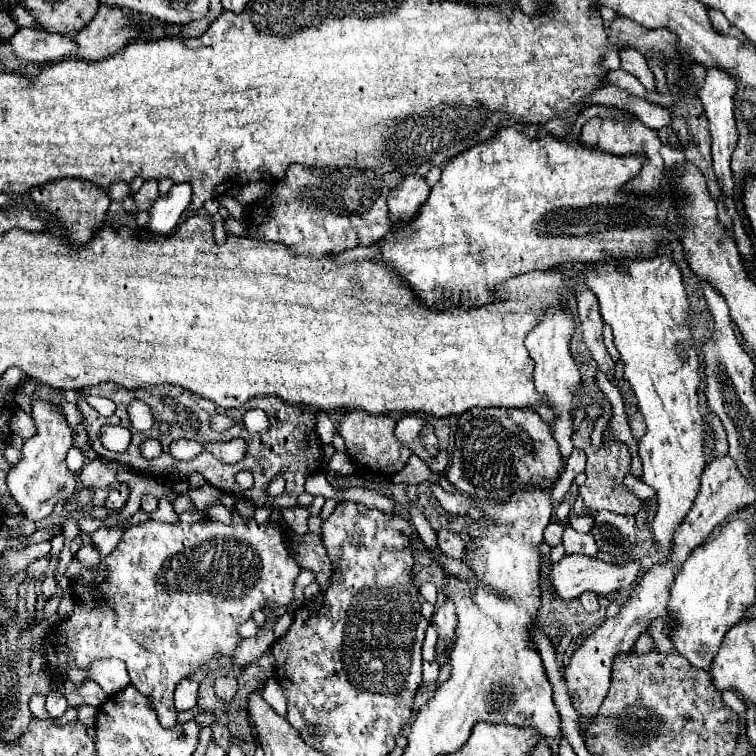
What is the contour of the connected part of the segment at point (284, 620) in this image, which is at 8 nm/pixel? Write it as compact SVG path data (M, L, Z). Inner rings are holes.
M285 613L285 615L281 615L279 617L279 621L277 621L277 625L275 625L275 637L279 639L279 637L283 637L287 631L289 631L289 627L291 627L291 623L293 623L293 615L291 613Z

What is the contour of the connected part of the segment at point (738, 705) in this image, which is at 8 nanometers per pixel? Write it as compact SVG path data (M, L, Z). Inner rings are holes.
M725 691L721 694L725 705L731 707L739 715L744 715L747 707L743 701L732 691Z

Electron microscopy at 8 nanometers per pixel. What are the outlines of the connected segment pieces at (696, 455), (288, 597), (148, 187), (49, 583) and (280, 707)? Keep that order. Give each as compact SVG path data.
M659 247L659 255L653 259L635 259L621 263L597 263L593 269L587 267L587 285L597 295L603 321L611 325L615 347L625 365L625 379L635 391L639 413L647 423L645 435L639 439L639 457L643 463L643 481L655 489L657 513L653 519L655 541L663 551L673 547L673 537L677 527L683 523L693 507L695 495L699 491L699 479L707 467L705 455L705 419L699 401L699 355L693 343L693 331L689 327L689 299L681 283L681 271L673 263L667 247Z
M233 511L233 521L231 525L223 525L223 523L217 523L217 521L195 521L195 523L159 523L159 521L145 521L141 525L135 525L135 527L129 527L125 529L119 545L115 547L115 551L111 551L109 555L103 555L97 563L97 567L89 567L89 565L83 565L79 563L75 557L71 561L71 565L67 567L67 579L71 581L71 587L73 587L73 593L75 593L75 609L73 609L73 615L67 617L67 629L63 625L59 625L55 631L51 631L51 643L45 645L45 657L47 657L47 669L49 673L57 679L57 677L67 677L71 665L85 671L87 667L91 667L91 663L95 659L109 659L109 657L117 657L121 661L125 661L127 665L127 671L129 671L129 677L131 677L131 683L135 689L139 689L143 695L151 697L153 703L155 703L155 711L159 713L159 723L165 727L165 729L171 729L177 725L177 711L173 707L173 691L175 691L175 685L183 679L183 677L189 677L193 675L195 671L199 671L201 667L205 667L209 661L213 661L215 657L227 657L231 659L235 649L239 647L241 643L241 637L239 637L239 627L241 623L245 623L251 613L255 609L261 609L267 601L275 601L277 605L289 605L293 601L293 585L295 585L295 577L301 569L297 567L297 563L291 559L287 547L285 547L285 541L283 541L283 533L273 527L271 523L255 523L255 519L251 519L249 523L243 521L243 517L239 517L237 511Z
M151 179L151 181L145 181L143 187L133 195L133 201L135 201L135 213L139 211L147 211L151 207L151 203L159 197L159 191L157 191L157 181Z
M49 571L45 577L43 577L41 591L43 591L43 597L45 597L45 599L55 597L55 593L57 593L57 579L55 579L55 575L53 575L51 571Z
M271 677L265 687L263 687L263 699L279 713L279 715L285 715L287 711L287 699L285 699L285 691L283 687L279 687L277 679Z

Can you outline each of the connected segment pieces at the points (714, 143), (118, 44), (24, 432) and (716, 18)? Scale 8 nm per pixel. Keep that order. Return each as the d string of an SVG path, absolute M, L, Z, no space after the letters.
M707 69L705 83L699 91L699 97L705 107L705 115L709 119L709 131L711 131L711 147L713 147L713 163L715 163L715 175L717 183L723 191L725 197L733 197L733 171L731 171L731 155L737 145L737 127L735 127L735 117L733 117L733 95L737 91L737 83L731 75L727 75L721 69Z
M101 3L93 21L79 29L73 41L79 47L77 57L81 61L101 61L115 55L115 51L123 49L135 37L139 37L139 29L131 27L125 13Z
M17 411L17 413L13 415L13 419L11 419L11 431L13 431L15 435L21 435L23 439L27 439L27 437L33 437L33 435L35 435L37 427L35 427L33 417L31 417L29 413Z
M709 9L709 17L711 17L711 23L713 23L713 27L715 27L717 31L723 31L723 33L727 33L727 35L733 35L733 37L739 37L739 39L745 39L743 33L741 33L735 25L731 25L719 9Z

